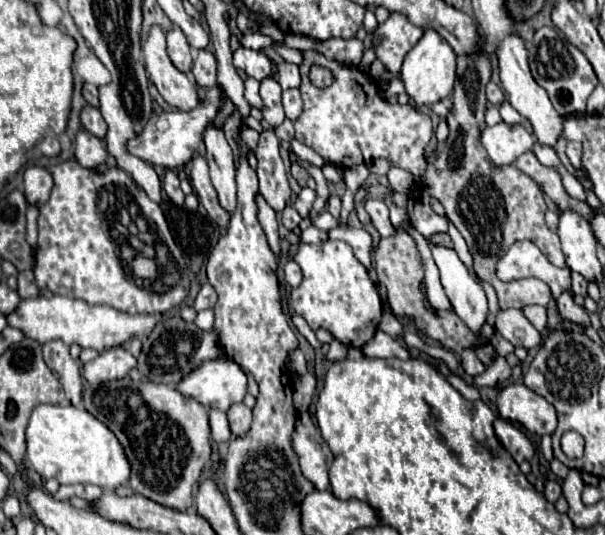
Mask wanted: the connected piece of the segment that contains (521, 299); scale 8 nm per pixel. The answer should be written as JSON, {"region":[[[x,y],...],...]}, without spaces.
{"region":[[[471,54],[457,58],[457,80],[453,90],[453,108],[447,114],[449,136],[443,150],[437,156],[437,162],[427,166],[423,174],[425,190],[437,198],[447,218],[461,232],[467,242],[467,248],[473,256],[473,272],[489,282],[499,298],[499,308],[525,308],[529,304],[547,306],[551,300],[551,290],[545,282],[537,278],[523,278],[513,282],[501,282],[497,278],[497,262],[503,258],[517,240],[531,240],[547,256],[547,260],[559,268],[567,268],[565,256],[559,246],[559,236],[551,232],[545,224],[545,198],[537,182],[517,166],[495,166],[483,144],[481,132],[485,130],[485,84],[491,78],[491,60],[489,54]]]}

